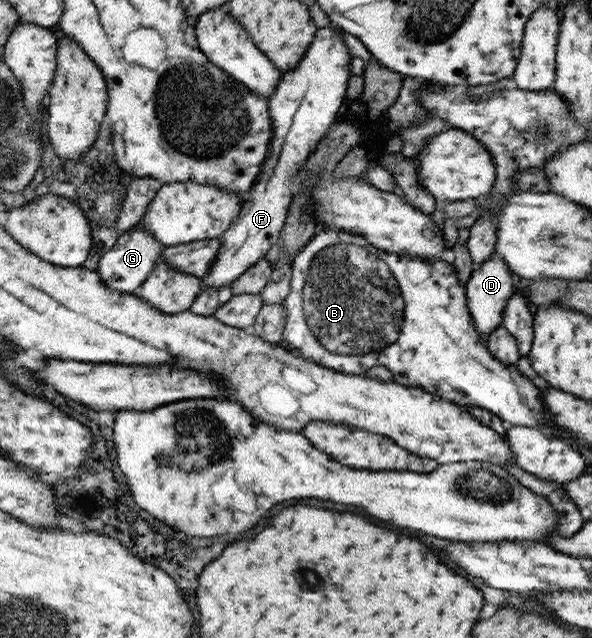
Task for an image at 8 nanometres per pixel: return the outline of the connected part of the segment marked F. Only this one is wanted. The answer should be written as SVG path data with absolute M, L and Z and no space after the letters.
M334 25L320 28L299 66L283 73L275 94L267 99L274 127L272 154L266 158L262 174L240 209L239 216L221 237L222 243L220 250L216 251L216 261L212 263L212 269L208 269L208 273L201 278L203 289L231 285L250 266L263 258L280 238L294 194L294 175L306 156L316 150L316 144L331 128L330 124L334 122L336 112L344 102L346 86L350 80L350 56L342 37L340 29L334 28Z

